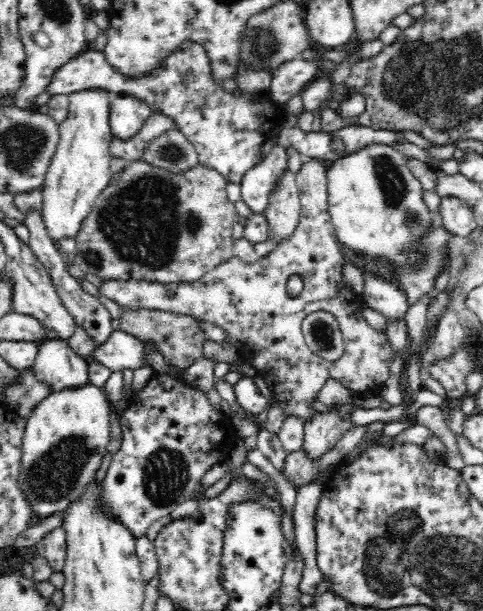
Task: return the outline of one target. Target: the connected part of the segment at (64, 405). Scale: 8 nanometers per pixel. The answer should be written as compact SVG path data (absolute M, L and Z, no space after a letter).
M88 383L85 388L64 389L59 393L50 393L42 398L29 418L25 420L20 444L20 468L18 481L20 492L24 493L24 500L32 509L33 518L46 518L54 512L66 510L66 506L80 496L84 486L100 466L100 460L107 454L105 447L110 440L111 410L108 401L102 393L102 388Z

